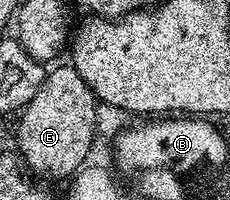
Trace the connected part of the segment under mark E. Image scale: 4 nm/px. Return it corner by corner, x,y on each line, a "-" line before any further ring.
71,65
56,67
45,74
38,93
19,112
20,120
16,123
16,147
25,168
33,176
44,179
64,179
76,174
81,167
89,162
88,154
92,151
92,142
98,139
96,134
96,94
82,81
82,77

